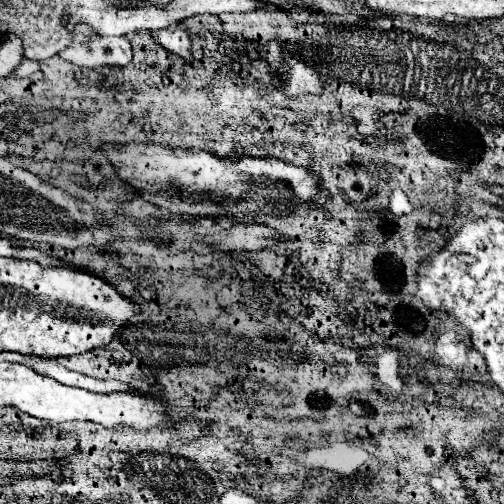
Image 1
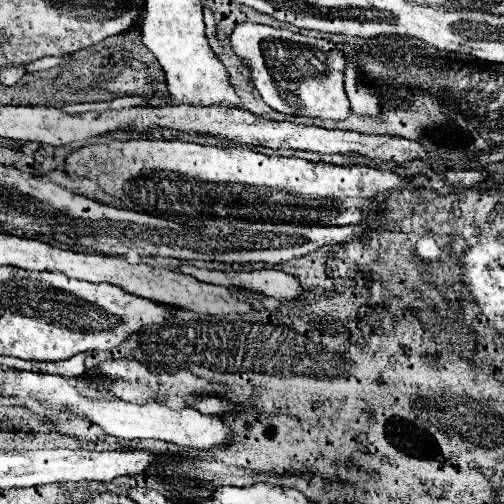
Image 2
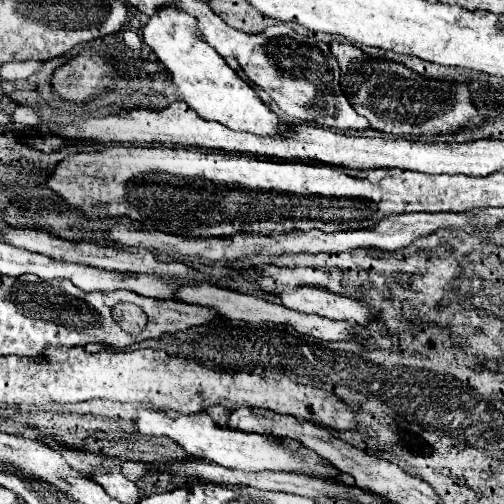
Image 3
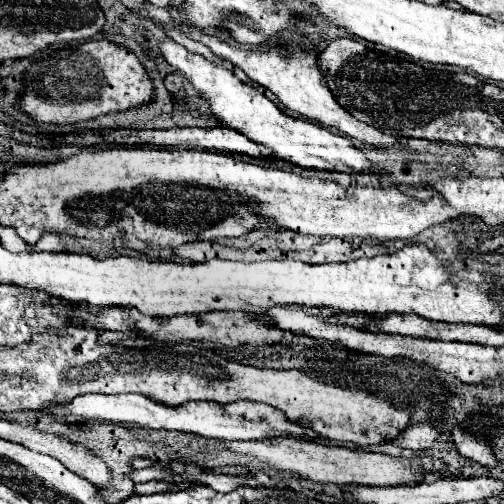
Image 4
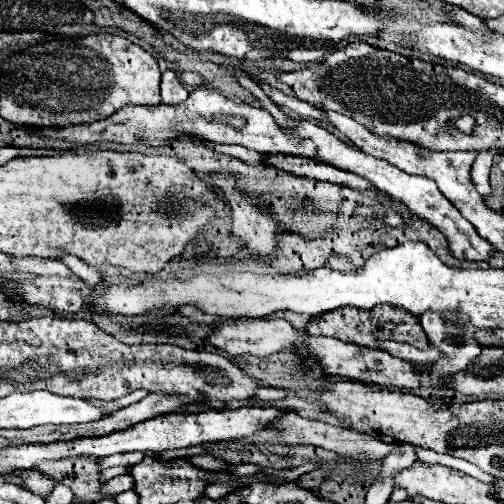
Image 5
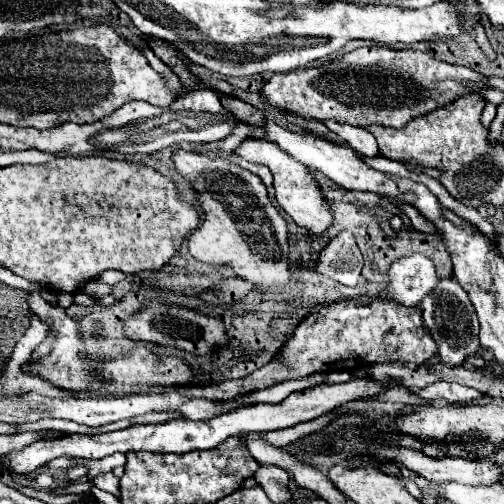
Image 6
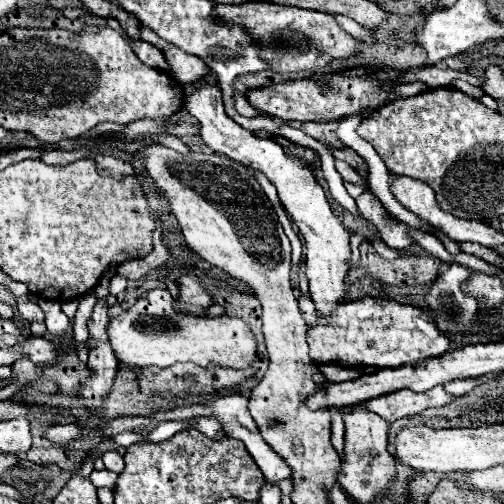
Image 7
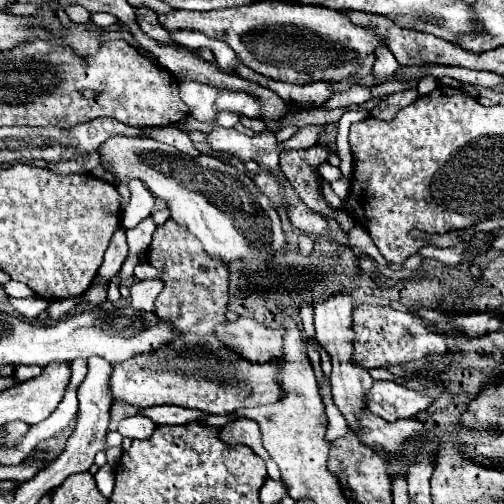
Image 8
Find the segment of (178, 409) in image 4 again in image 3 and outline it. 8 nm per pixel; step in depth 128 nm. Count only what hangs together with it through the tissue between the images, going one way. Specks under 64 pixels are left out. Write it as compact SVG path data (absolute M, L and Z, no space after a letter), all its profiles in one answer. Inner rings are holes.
M212 406L212 408L208 408L208 410L204 410L208 416L212 416L212 420L216 420L216 424L220 424L220 426L228 426L228 414L230 414L230 410L226 410L226 408L220 408L220 406Z

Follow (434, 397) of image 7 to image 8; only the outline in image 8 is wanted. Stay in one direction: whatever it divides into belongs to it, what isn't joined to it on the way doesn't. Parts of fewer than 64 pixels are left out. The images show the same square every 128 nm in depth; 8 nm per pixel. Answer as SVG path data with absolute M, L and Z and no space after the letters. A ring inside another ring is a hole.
M374 382L372 392L368 392L368 410L390 422L412 418L432 402L426 392L410 390L398 382Z

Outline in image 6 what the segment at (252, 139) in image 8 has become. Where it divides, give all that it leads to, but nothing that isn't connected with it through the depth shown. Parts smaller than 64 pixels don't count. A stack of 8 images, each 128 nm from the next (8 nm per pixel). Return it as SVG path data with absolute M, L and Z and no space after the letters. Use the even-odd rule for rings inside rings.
M244 140L236 148L236 154L270 168L270 172L274 176L276 200L298 226L310 230L312 234L322 234L332 224L332 216L328 212L328 206L324 204L324 196L318 188L314 174L308 168L304 168L302 164L296 164L296 160L292 160L290 156L284 156L284 152L280 152L280 148L276 148L276 144L260 144L258 140Z

